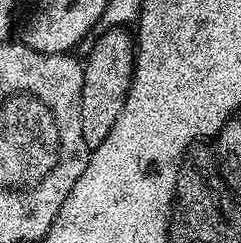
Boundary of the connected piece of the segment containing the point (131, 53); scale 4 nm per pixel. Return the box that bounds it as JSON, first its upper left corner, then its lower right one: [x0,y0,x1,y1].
[80,28,136,151]

